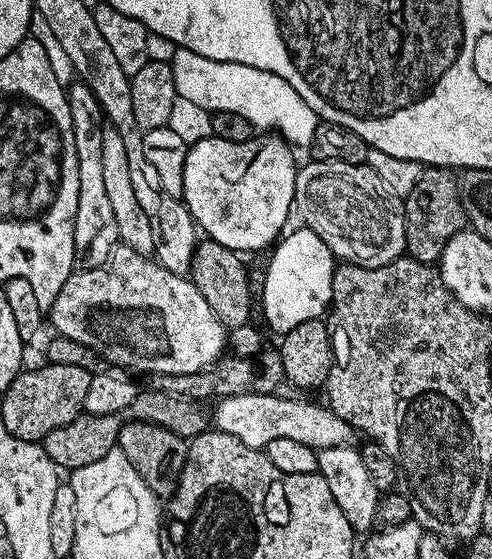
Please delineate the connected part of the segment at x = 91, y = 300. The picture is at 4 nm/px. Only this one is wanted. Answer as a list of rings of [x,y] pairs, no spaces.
[[[121,242],[112,250],[108,262],[71,272],[48,310],[48,324],[55,328],[57,335],[82,343],[100,354],[107,365],[135,373],[146,372],[150,376],[204,372],[214,367],[228,344],[228,329],[212,314],[212,306],[204,302],[204,294],[200,294],[193,280],[172,274],[172,270],[159,264],[157,259]]]

